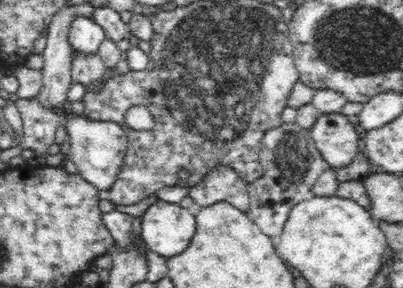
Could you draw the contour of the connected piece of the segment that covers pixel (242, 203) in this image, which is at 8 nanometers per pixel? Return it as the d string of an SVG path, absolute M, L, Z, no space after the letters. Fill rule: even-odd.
M219 163L197 182L197 186L188 190L188 195L194 200L195 208L225 201L246 214L249 212L248 184L236 169L229 166Z

